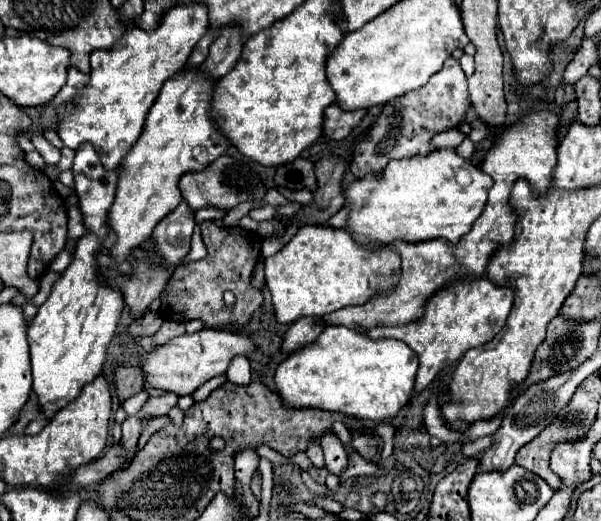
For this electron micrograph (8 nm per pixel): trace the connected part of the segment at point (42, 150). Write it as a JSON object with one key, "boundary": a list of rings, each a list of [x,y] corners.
{"boundary":[[[42,133],[38,135],[32,135],[32,145],[36,147],[36,151],[44,157],[44,161],[48,165],[56,165],[60,161],[60,149],[56,149]]]}

